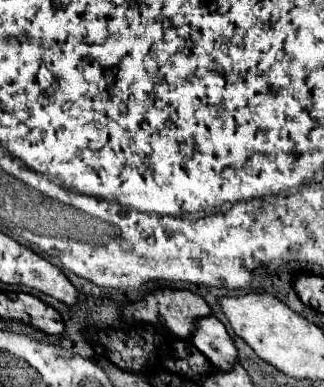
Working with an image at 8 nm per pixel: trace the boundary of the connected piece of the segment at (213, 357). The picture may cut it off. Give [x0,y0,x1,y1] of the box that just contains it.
[191,315,237,371]

